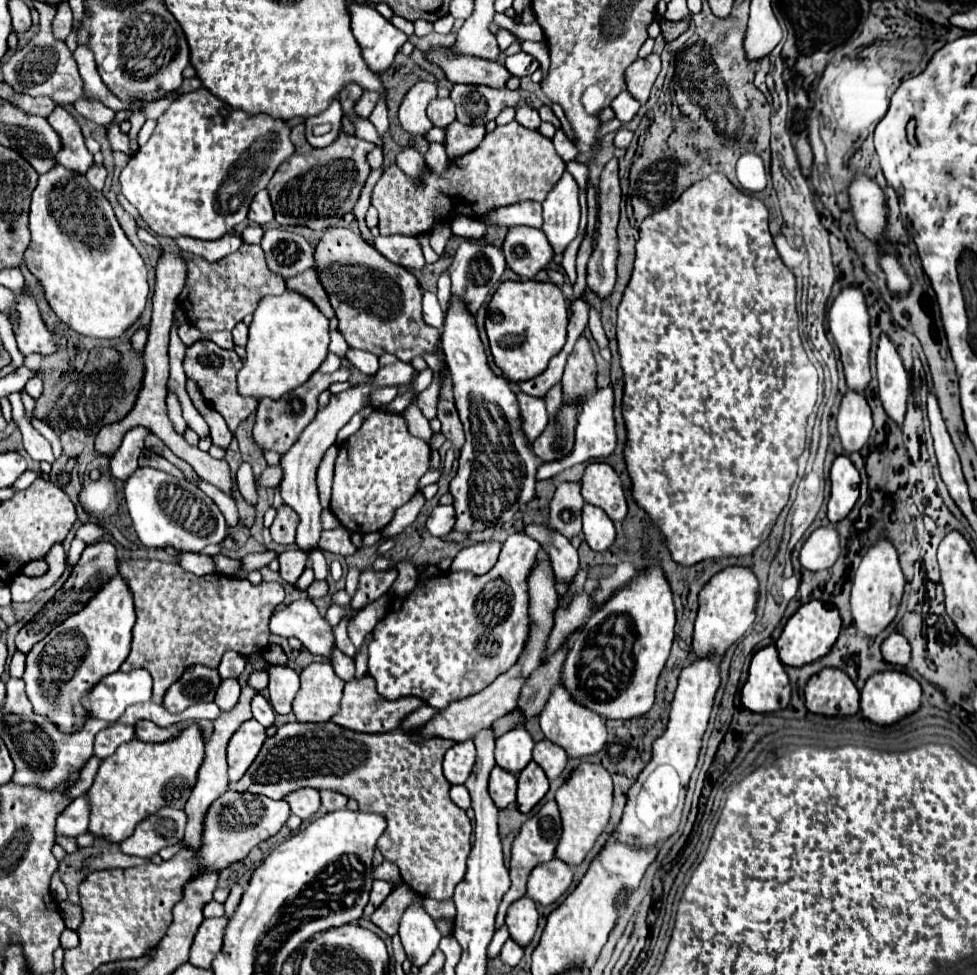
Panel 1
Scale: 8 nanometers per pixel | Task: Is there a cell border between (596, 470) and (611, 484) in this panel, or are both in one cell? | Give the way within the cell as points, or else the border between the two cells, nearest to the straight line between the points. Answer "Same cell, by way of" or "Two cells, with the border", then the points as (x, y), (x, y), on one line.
Same cell, by way of (603, 479)

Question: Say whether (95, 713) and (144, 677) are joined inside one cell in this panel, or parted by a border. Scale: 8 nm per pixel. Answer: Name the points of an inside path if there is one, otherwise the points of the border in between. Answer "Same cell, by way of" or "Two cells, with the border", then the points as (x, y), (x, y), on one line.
Same cell, by way of (111, 716), (129, 694)

